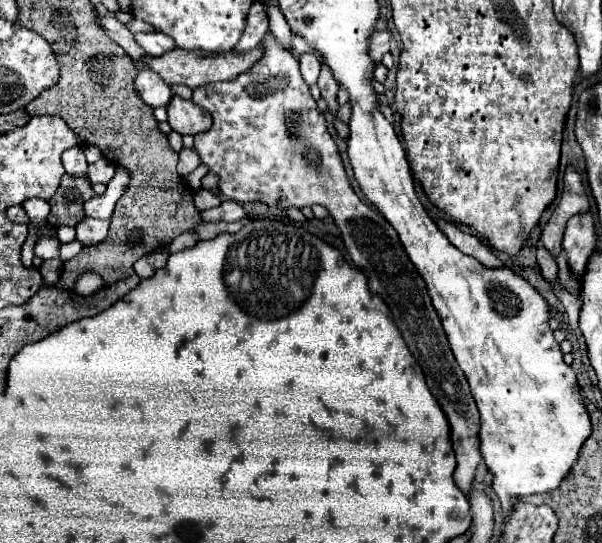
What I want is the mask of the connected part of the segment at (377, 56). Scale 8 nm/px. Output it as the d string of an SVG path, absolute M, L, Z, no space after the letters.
M374 32L370 38L370 56L374 60L382 60L382 56L390 50L390 32Z

